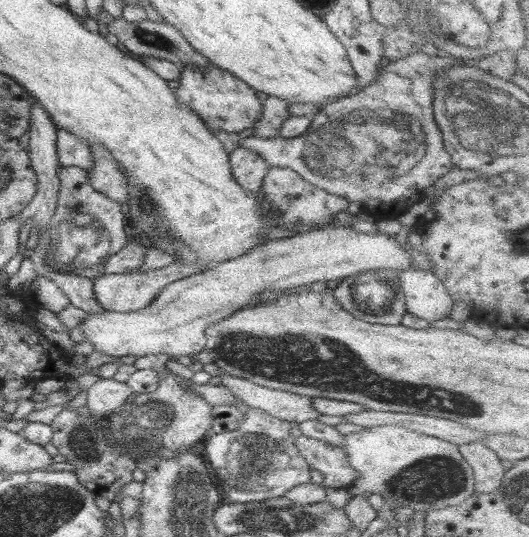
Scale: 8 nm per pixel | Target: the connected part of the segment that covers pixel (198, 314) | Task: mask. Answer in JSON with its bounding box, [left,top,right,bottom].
[79,222,416,360]

